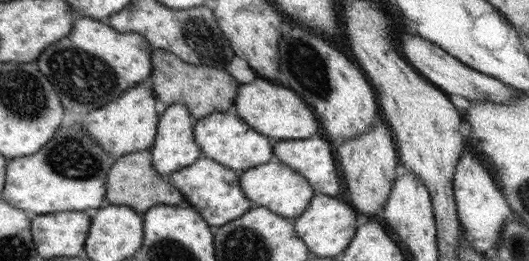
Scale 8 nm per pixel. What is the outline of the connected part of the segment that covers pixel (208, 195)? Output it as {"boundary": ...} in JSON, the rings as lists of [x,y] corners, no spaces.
{"boundary":[[[202,156],[195,165],[171,173],[168,177],[170,182],[182,191],[185,196],[185,205],[195,207],[215,229],[226,225],[227,222],[234,221],[235,218],[242,217],[254,206],[251,199],[243,193],[239,175],[231,169],[221,166],[220,163]]]}

